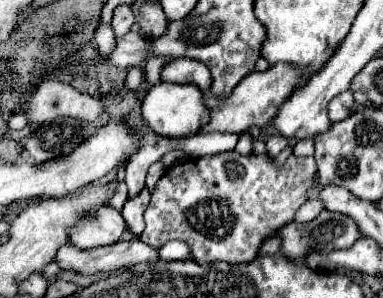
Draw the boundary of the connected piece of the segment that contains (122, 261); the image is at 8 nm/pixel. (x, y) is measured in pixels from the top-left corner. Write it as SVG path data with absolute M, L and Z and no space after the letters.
M140 239L118 241L106 247L94 247L86 251L68 243L58 251L54 261L66 271L76 271L80 275L94 275L94 273L112 273L128 269L138 263L154 263L158 261L158 251L142 243Z

